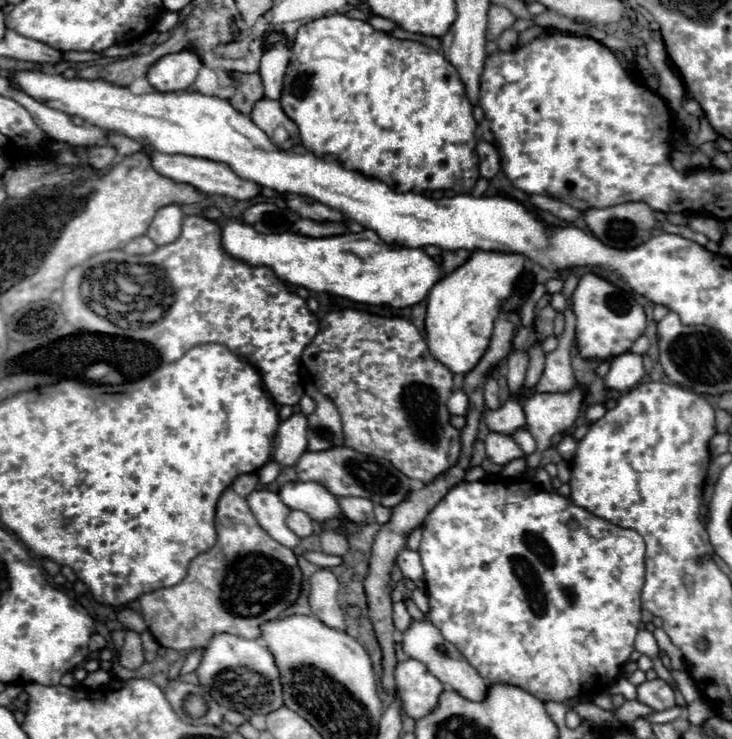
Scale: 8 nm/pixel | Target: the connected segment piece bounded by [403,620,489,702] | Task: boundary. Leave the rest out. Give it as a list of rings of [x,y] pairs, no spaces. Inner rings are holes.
[[[413,620],[411,622],[411,628],[407,632],[403,632],[403,650],[407,656],[415,658],[415,660],[421,660],[423,664],[427,664],[429,672],[441,680],[441,684],[455,692],[459,692],[461,696],[469,698],[469,700],[475,700],[475,702],[483,702],[487,692],[489,692],[489,684],[487,680],[481,678],[481,674],[467,662],[467,658],[447,640],[443,640],[439,628],[435,628],[429,620],[425,622],[417,622]]]

